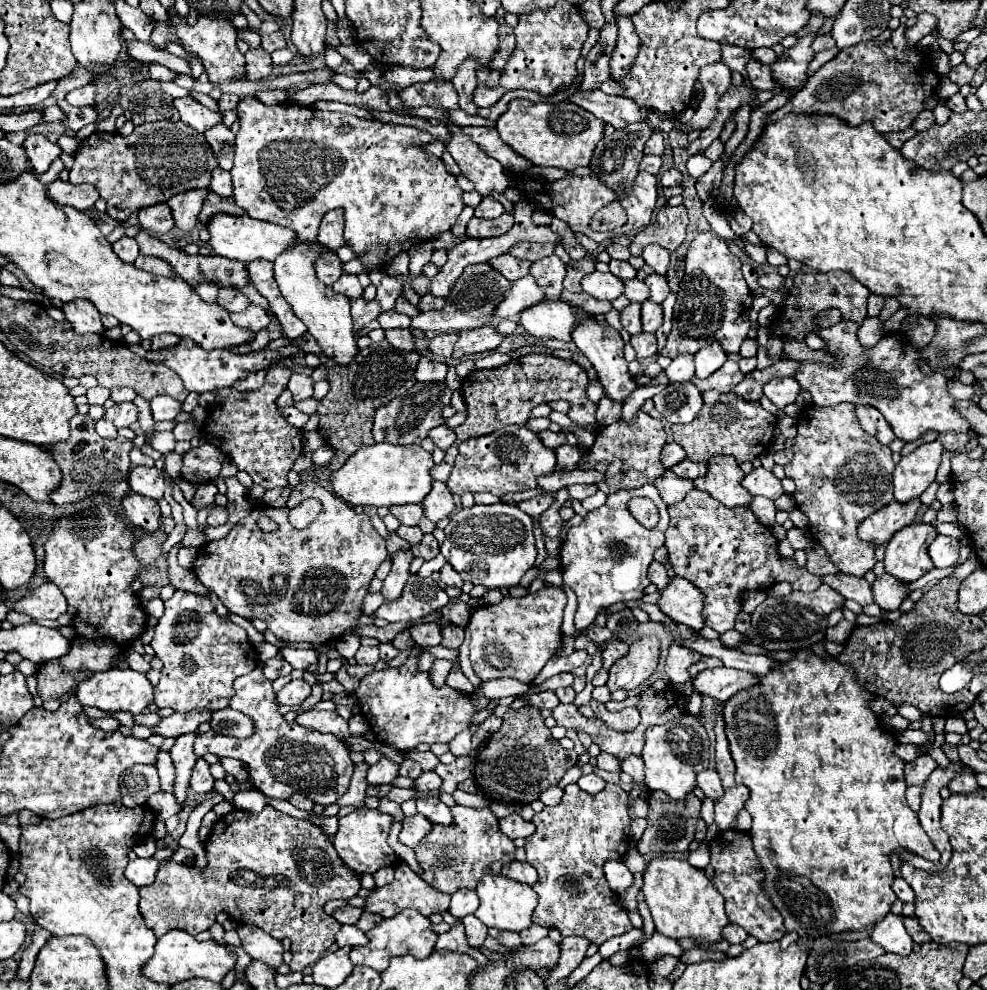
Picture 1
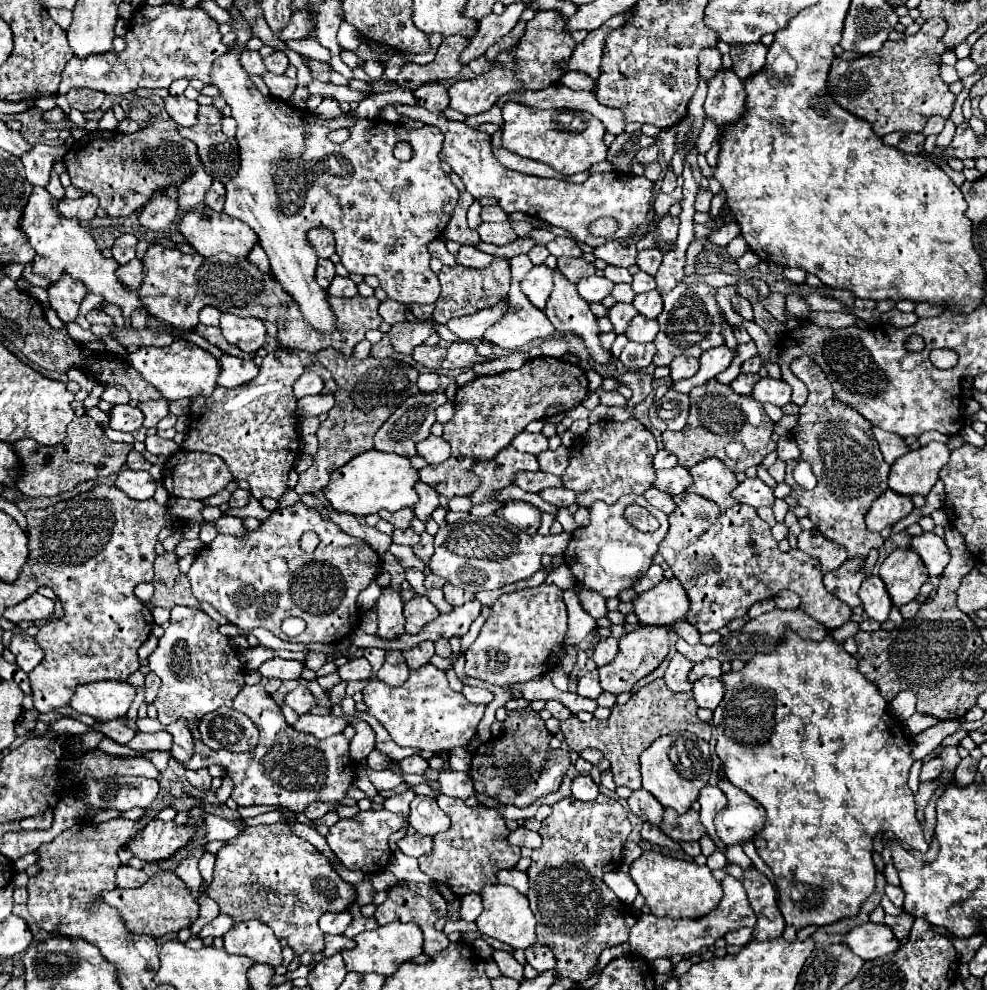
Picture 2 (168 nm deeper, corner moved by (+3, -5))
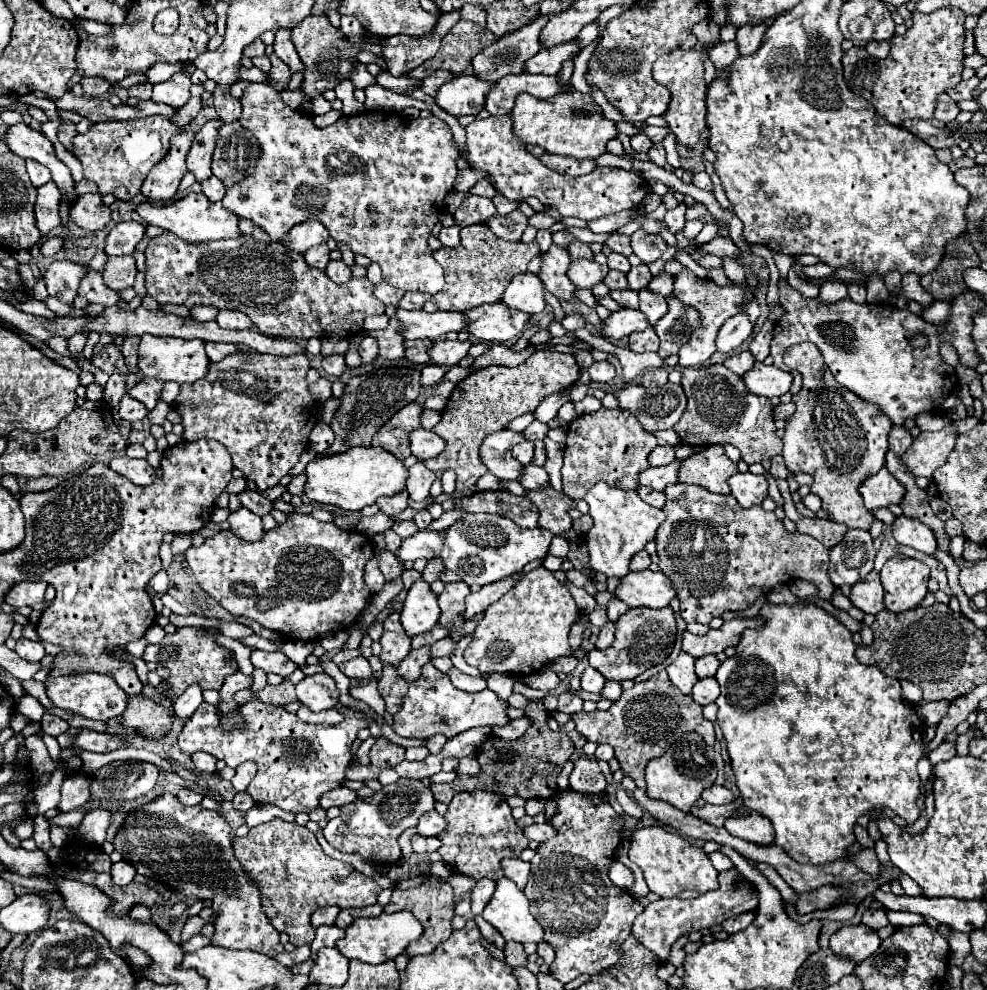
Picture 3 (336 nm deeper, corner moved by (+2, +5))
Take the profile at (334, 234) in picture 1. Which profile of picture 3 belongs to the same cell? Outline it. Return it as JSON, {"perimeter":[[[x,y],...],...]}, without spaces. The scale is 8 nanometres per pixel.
{"perimeter":[[[309,220],[309,222],[303,222],[303,224],[297,224],[293,226],[285,238],[281,238],[281,244],[289,250],[295,250],[295,252],[305,252],[309,250],[311,246],[317,246],[317,244],[325,244],[329,238],[329,232],[327,228],[317,222],[317,220]]]}

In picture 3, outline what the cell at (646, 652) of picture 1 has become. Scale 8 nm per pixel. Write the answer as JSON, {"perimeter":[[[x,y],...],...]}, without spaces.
{"perimeter":[[[647,606],[631,608],[615,622],[615,626],[617,626],[617,632],[615,632],[613,646],[605,650],[593,648],[587,654],[589,664],[595,670],[599,670],[607,680],[623,682],[627,678],[637,678],[647,668],[661,664],[673,650],[677,628],[675,628],[675,616],[673,616],[671,606],[665,606],[659,610],[653,610]]]}

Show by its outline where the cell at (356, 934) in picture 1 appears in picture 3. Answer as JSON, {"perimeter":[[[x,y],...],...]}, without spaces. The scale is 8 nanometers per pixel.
{"perimeter":[[[321,926],[315,932],[315,940],[311,944],[311,952],[317,952],[319,948],[325,948],[325,946],[335,946],[335,942],[339,938],[343,938],[343,936],[345,936],[345,930],[337,928],[337,926]]]}

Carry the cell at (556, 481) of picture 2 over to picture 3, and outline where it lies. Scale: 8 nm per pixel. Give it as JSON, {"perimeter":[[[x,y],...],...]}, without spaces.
{"perimeter":[[[511,430],[489,434],[481,444],[483,466],[497,478],[505,478],[505,480],[517,478],[517,474],[521,474],[521,464],[511,458],[511,448],[523,440],[525,440],[523,434]]]}

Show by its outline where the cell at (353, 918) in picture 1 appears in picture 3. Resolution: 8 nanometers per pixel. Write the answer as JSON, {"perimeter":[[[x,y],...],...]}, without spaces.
{"perimeter":[[[325,906],[325,908],[321,908],[321,910],[315,910],[313,916],[311,916],[311,926],[313,926],[313,928],[319,928],[319,926],[323,926],[323,924],[329,926],[329,924],[335,922],[337,914],[339,914],[339,908],[337,908],[337,906]]]}

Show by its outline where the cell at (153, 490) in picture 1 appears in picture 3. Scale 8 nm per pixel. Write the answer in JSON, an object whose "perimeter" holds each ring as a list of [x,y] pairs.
{"perimeter":[[[115,456],[109,462],[109,468],[113,468],[117,474],[129,478],[137,486],[149,486],[155,480],[155,468],[147,464],[147,460],[133,460],[129,456]]]}

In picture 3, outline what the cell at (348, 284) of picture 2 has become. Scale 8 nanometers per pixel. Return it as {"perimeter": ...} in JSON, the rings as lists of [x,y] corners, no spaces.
{"perimeter":[[[331,260],[331,262],[327,264],[327,268],[325,268],[325,274],[327,274],[333,282],[337,282],[337,284],[347,282],[347,280],[351,278],[351,270],[349,270],[349,266],[347,266],[343,260]]]}

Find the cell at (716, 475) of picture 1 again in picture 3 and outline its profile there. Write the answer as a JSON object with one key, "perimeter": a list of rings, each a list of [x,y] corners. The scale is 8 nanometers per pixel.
{"perimeter":[[[719,444],[689,456],[679,466],[679,482],[697,484],[717,494],[729,494],[727,480],[733,474],[737,474],[737,464],[727,458],[725,448]]]}

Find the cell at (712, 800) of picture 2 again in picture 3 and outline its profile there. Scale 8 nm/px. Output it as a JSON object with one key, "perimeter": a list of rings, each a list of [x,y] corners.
{"perimeter":[[[711,786],[711,790],[705,790],[703,800],[707,804],[729,804],[729,802],[735,800],[735,796],[725,786]]]}

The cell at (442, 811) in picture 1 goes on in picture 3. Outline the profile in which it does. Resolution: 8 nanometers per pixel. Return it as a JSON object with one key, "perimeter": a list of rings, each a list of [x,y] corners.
{"perimeter":[[[433,810],[433,812],[421,816],[421,822],[417,826],[417,834],[421,834],[421,836],[437,836],[443,828],[445,828],[443,816]]]}

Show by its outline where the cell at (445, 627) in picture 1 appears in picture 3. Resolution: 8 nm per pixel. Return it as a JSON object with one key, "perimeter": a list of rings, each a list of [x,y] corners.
{"perimeter":[[[447,636],[447,638],[443,638],[443,640],[439,640],[439,642],[435,642],[431,646],[431,656],[433,658],[437,658],[437,656],[451,656],[455,648],[457,648],[457,642]]]}

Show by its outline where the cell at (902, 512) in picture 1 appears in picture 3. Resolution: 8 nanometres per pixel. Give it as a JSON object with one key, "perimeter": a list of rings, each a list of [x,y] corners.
{"perimeter":[[[883,466],[877,474],[865,478],[861,482],[859,494],[863,498],[865,508],[875,510],[875,508],[883,508],[883,506],[889,506],[889,504],[899,504],[901,496],[905,494],[905,488]]]}

